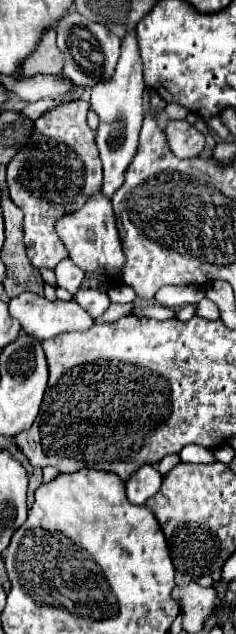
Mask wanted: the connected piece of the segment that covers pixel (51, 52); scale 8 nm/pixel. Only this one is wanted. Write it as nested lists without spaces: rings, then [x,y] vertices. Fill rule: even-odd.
[[[49,29],[43,35],[35,53],[29,55],[27,61],[23,63],[21,73],[23,73],[23,77],[33,77],[37,73],[41,73],[41,75],[63,75],[63,57],[61,57],[61,51],[57,49],[53,29]]]

